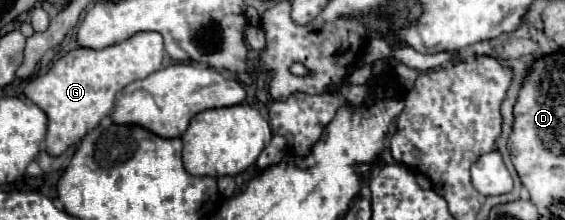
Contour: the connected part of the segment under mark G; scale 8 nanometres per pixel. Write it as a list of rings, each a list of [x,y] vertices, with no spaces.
[[[138,32],[124,42],[106,46],[102,50],[74,48],[64,54],[44,74],[28,82],[24,88],[26,98],[36,102],[48,116],[46,152],[60,156],[68,146],[82,140],[102,118],[114,110],[116,94],[134,80],[146,78],[162,66],[164,42],[158,32]]]

